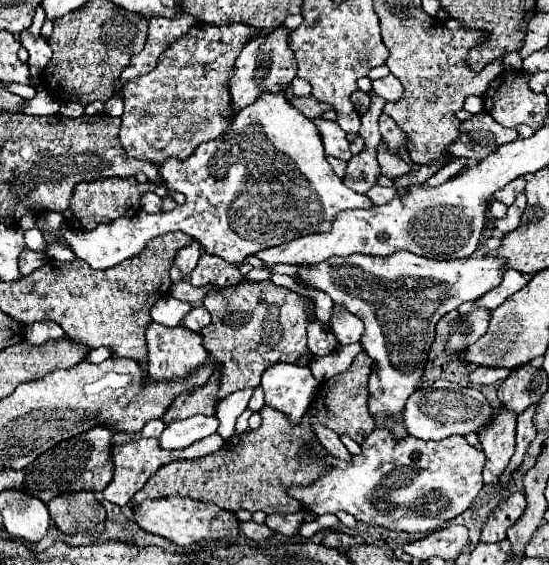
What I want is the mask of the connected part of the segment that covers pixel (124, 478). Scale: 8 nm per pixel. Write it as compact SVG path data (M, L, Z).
M212 434L200 442L194 442L192 446L184 448L184 450L164 450L156 438L140 438L140 440L132 440L126 444L114 444L112 452L110 452L110 460L114 464L114 476L112 482L102 490L102 496L118 506L128 506L132 496L144 488L144 484L156 474L158 468L162 468L164 464L170 464L174 460L196 460L202 456L208 456L212 452L218 452L224 446L224 440L218 434Z

